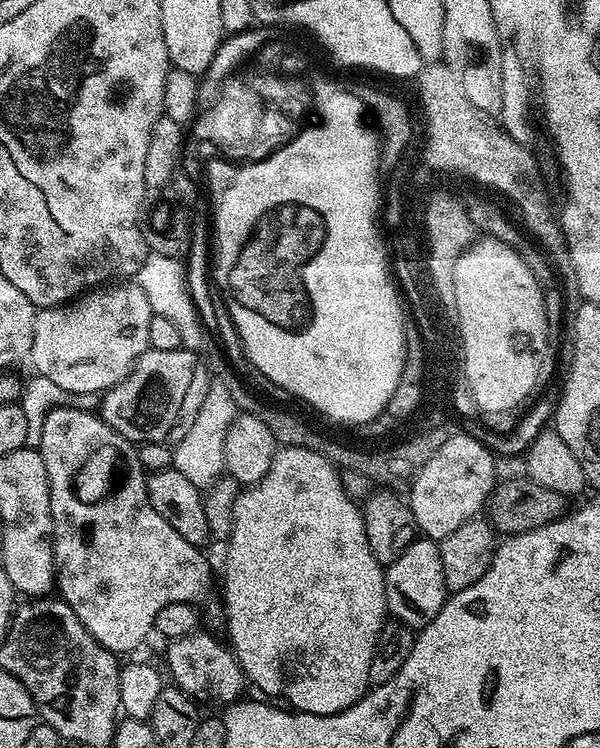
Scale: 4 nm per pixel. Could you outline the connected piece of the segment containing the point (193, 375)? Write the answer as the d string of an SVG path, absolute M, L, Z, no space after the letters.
M184 346L178 350L154 350L149 347L136 360L128 377L103 393L101 400L104 401L98 407L98 415L131 444L175 446L179 440L186 438L186 430L190 430L192 425L191 419L180 417L184 412L184 403L188 403L189 413L197 412L208 393L209 373L196 372L192 365L195 355L195 351Z

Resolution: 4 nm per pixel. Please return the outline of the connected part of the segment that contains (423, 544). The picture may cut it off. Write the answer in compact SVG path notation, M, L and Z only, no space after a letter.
M417 538L384 573L384 602L391 619L399 620L406 627L419 630L430 623L442 610L450 589L444 579L440 544L427 538Z

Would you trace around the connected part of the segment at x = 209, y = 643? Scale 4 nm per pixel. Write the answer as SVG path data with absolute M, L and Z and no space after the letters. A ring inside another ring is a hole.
M197 630L179 636L176 640L168 640L168 672L172 675L171 683L191 696L197 702L209 700L212 704L227 706L235 704L245 695L246 677L240 664L236 661L236 653L227 643L215 640L208 632Z

